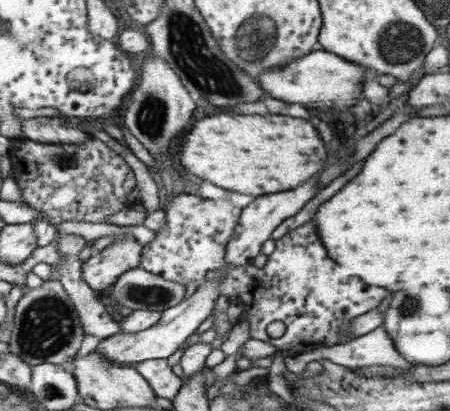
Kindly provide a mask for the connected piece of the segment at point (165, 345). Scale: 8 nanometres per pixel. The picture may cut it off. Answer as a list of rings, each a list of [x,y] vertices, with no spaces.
[[[215,270],[207,273],[207,281],[197,291],[183,300],[179,305],[165,309],[161,315],[160,323],[139,332],[119,332],[107,339],[101,340],[97,348],[101,351],[101,355],[105,355],[105,359],[121,363],[123,367],[135,366],[141,361],[148,359],[167,359],[171,357],[192,333],[199,329],[199,325],[203,325],[215,311],[217,301],[221,297],[221,285],[224,285],[227,270]]]

